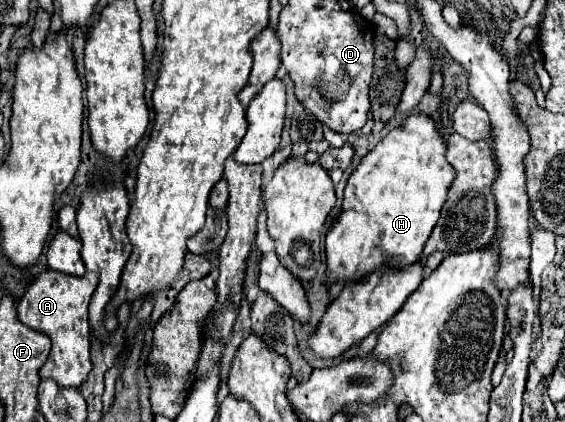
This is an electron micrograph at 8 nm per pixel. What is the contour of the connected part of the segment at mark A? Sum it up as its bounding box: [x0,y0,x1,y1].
[17,269,97,389]

